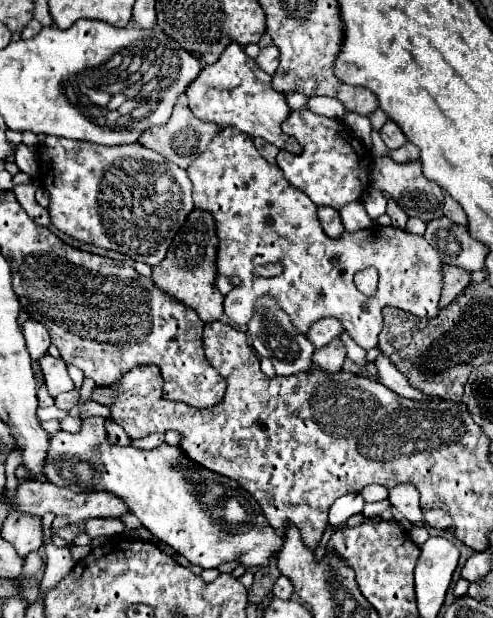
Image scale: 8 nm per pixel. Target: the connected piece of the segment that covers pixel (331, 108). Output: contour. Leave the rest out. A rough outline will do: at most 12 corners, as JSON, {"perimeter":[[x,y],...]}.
{"perimeter":[[325,96],[309,98],[307,108],[321,116],[343,118],[343,104]]}

